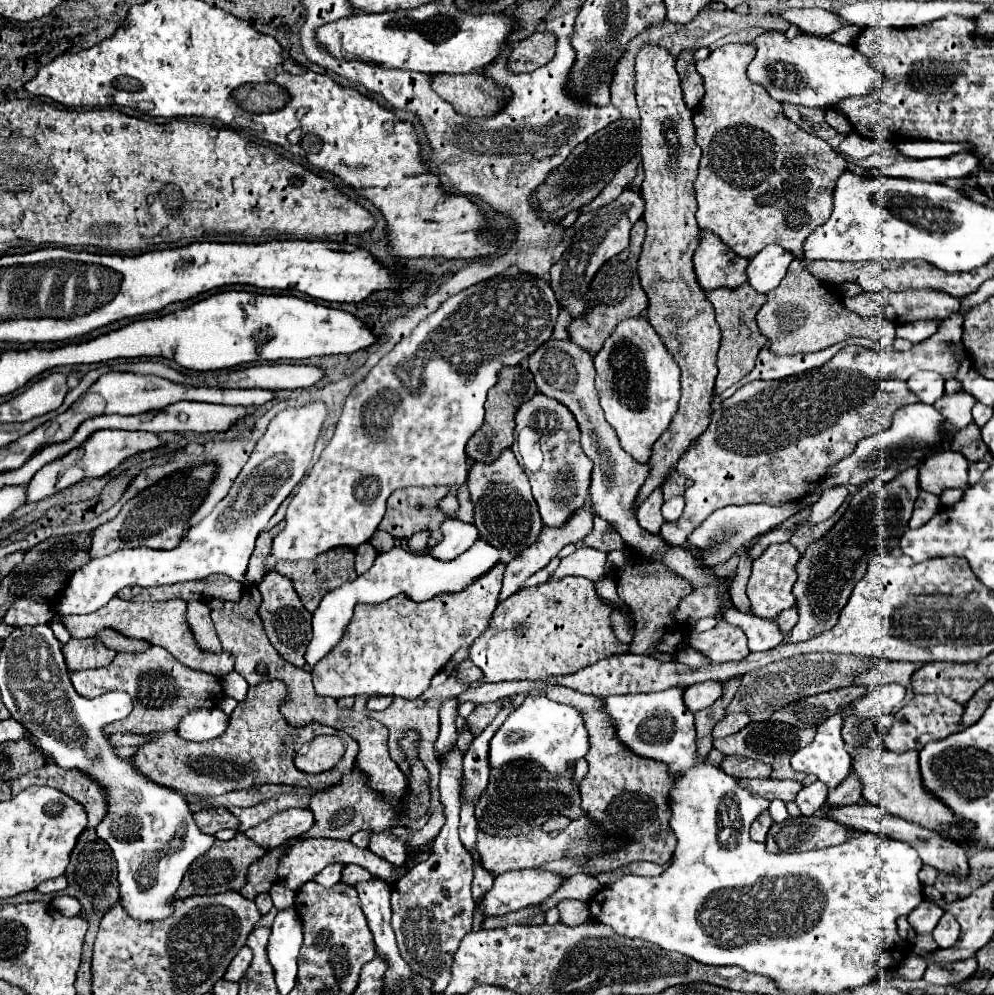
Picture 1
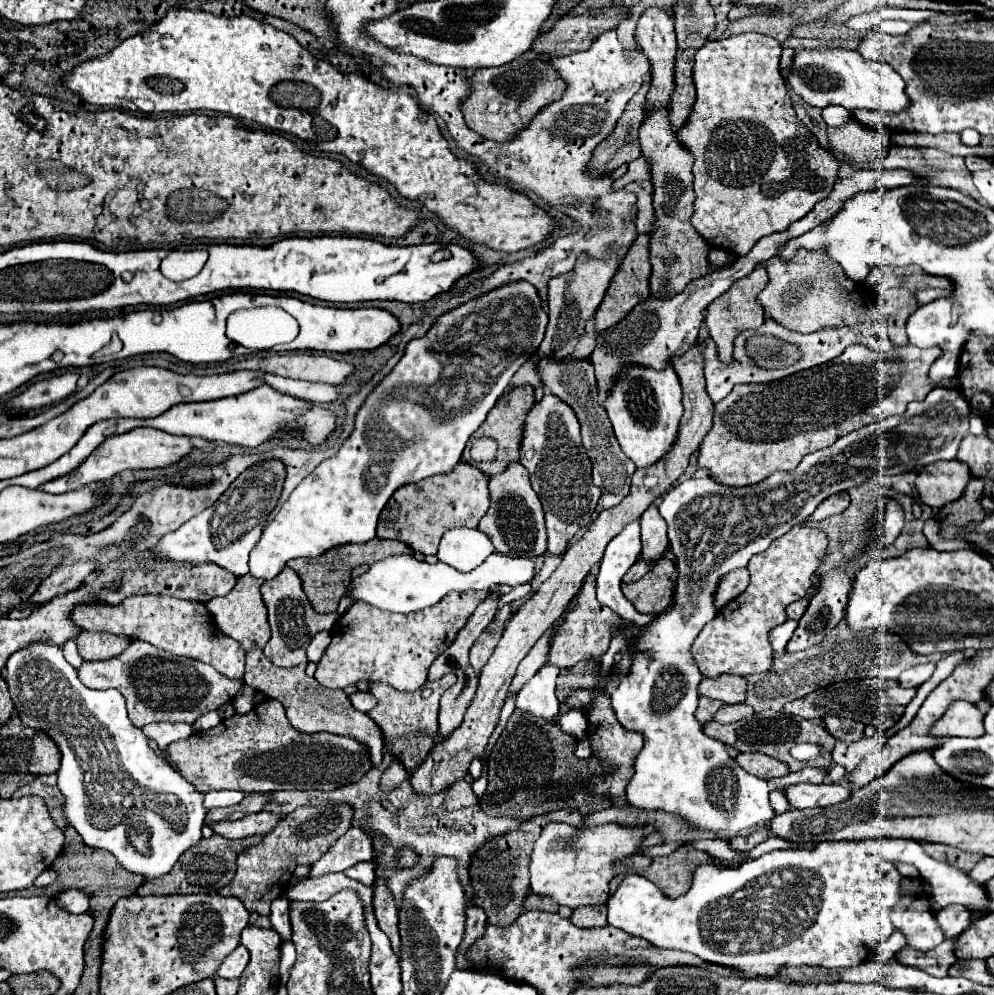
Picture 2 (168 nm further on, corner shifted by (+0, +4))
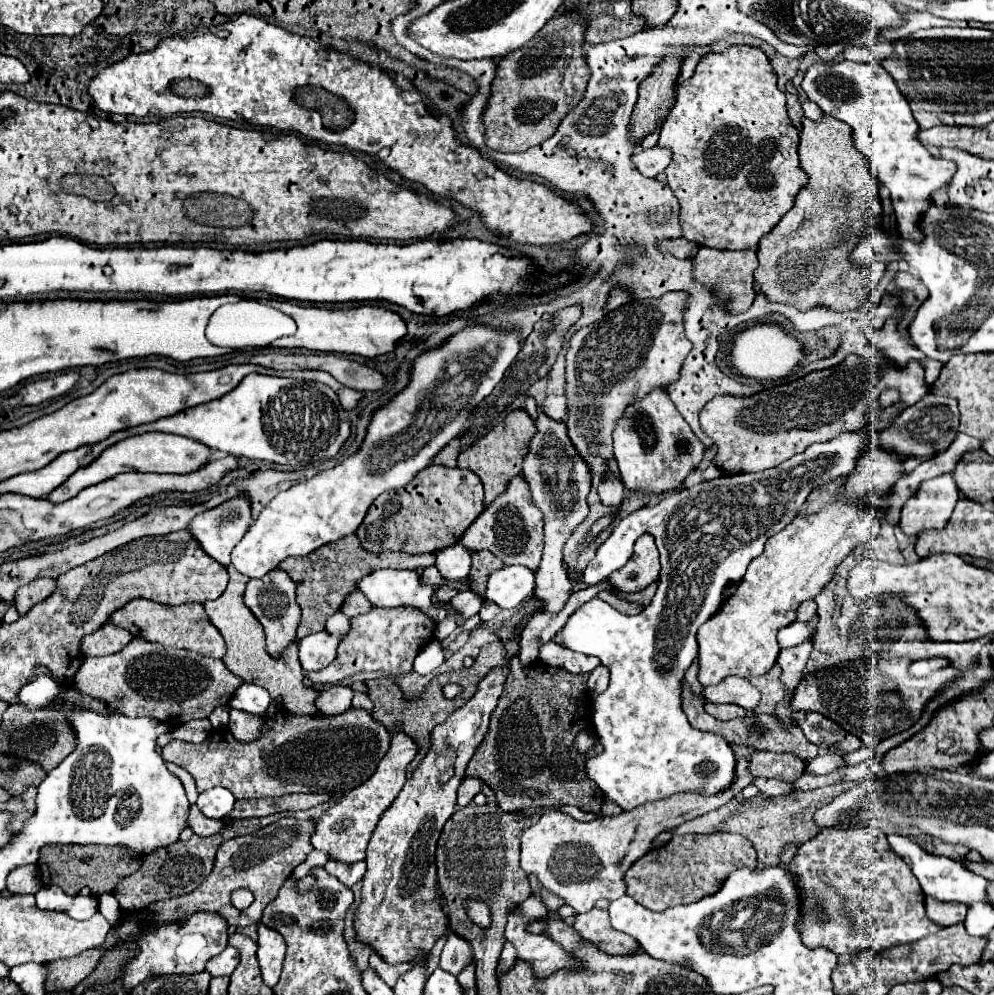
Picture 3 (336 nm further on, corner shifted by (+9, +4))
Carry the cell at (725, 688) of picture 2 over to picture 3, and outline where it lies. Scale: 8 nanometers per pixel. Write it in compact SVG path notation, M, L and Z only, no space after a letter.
M728 676L714 686L706 686L704 698L708 702L718 702L718 704L734 702L746 710L752 710L760 702L760 692L748 680L740 676Z

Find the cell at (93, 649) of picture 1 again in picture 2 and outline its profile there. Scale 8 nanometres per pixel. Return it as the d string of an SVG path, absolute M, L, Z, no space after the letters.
M81 632L77 646L83 660L107 660L119 656L129 646L127 636L115 636L109 632Z

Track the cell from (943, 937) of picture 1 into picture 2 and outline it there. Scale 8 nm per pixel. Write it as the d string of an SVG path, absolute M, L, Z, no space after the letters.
M951 904L951 906L941 908L937 912L937 922L939 922L945 938L955 938L957 934L961 934L969 926L969 916L967 914L969 914L967 908L957 906L957 904Z

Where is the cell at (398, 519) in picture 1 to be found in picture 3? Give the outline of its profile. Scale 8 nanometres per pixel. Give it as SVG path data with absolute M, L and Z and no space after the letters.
M430 466L424 474L418 474L402 490L390 490L380 494L370 506L356 536L364 550L386 552L402 550L408 554L436 552L452 542L458 542L464 530L484 510L484 488L480 478L472 470Z

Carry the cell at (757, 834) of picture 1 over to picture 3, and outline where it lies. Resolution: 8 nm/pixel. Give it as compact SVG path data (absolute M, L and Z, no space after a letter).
M714 832L672 836L668 844L650 850L630 866L624 874L626 894L648 910L660 912L678 904L692 904L708 894L714 894L720 888L720 882L742 866L756 866L756 850L740 834Z

